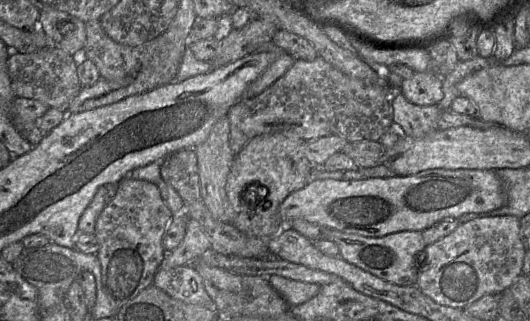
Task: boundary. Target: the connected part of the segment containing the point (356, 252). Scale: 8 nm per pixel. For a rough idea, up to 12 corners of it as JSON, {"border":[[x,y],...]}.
{"border":[[322,227],[344,260],[416,285],[423,231],[372,237]]}

